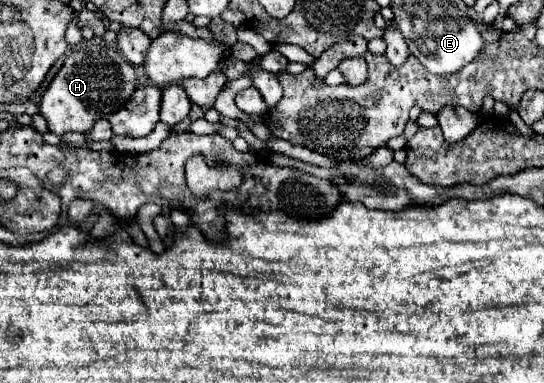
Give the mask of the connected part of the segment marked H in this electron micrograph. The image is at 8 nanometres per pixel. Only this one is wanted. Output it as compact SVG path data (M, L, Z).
M85 44L65 58L61 70L39 100L39 114L47 120L49 132L57 136L65 132L89 132L95 120L119 110L135 88L135 70L123 60L119 50Z

